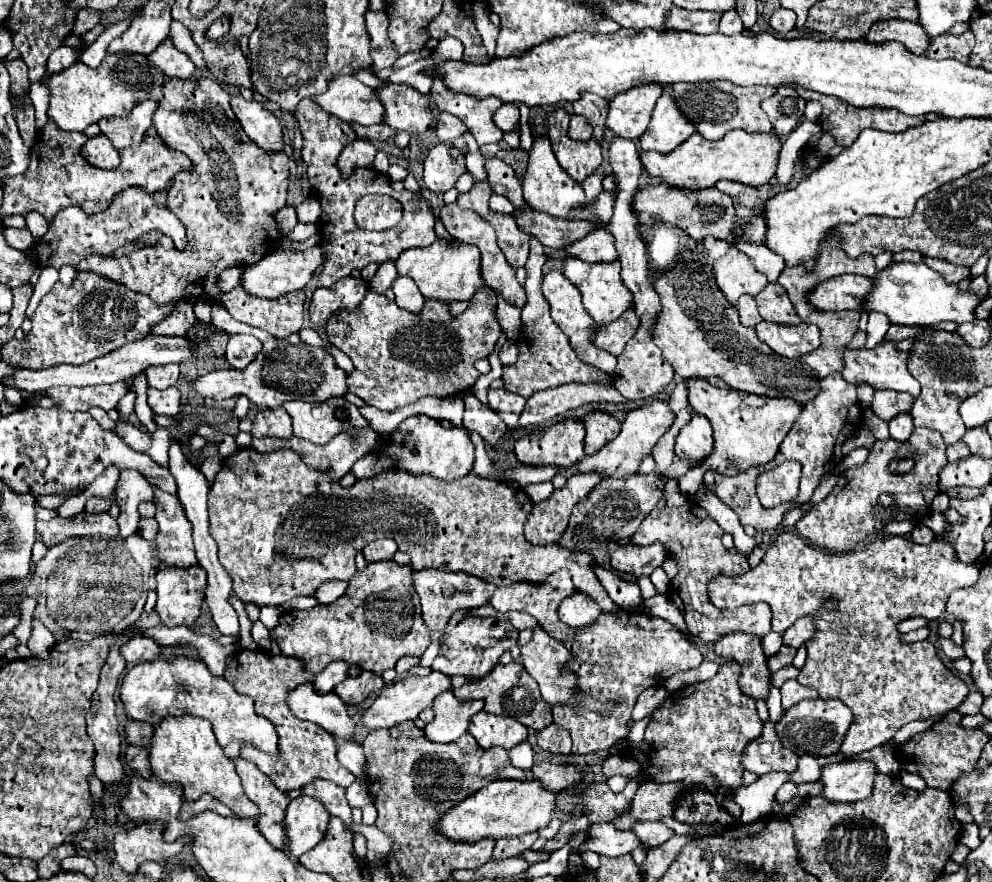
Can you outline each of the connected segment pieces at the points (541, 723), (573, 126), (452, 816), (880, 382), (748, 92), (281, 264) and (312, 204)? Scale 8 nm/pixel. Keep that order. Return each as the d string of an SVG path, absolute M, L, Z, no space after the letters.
M514 661L508 665L496 665L488 677L464 683L462 687L452 689L452 693L456 695L456 699L462 699L462 701L484 699L486 713L514 717L516 721L524 723L528 729L534 729L534 731L540 731L552 723L552 709L542 701L540 691L538 691L538 683L524 671L522 665L518 665Z
M572 115L568 135L570 135L572 139L582 139L582 141L590 139L590 137L592 137L592 131L588 131L588 121L586 121L586 119L580 119L578 115Z
M536 779L528 781L494 781L480 791L472 793L468 799L458 803L458 807L448 809L438 821L436 831L446 839L458 843L476 843L480 839L492 837L518 837L530 831L538 831L550 823L550 813L554 809L556 795L544 791Z
M878 343L872 349L856 349L856 351L846 351L844 353L844 371L842 377L850 383L860 383L866 381L874 389L894 389L894 391L906 391L914 399L920 395L920 383L908 373L906 369L906 353L900 353L894 349L894 343Z
M718 80L704 83L674 83L672 89L680 109L698 125L698 133L704 139L722 139L730 129L744 129L756 133L772 131L772 123L768 123L768 115L764 115L760 107L760 101L776 91L772 86L742 86L734 85L727 80Z
M318 245L312 247L312 249L306 249L306 251L282 251L282 249L276 249L276 251L268 253L268 255L264 255L264 259L260 259L260 263L254 263L252 267L246 267L242 271L240 285L250 295L264 297L264 299L276 299L276 297L282 297L286 293L304 289L304 285L310 281L312 273L322 265L322 261L324 261L324 251Z
M308 199L308 201L304 201L302 205L296 207L298 221L302 221L302 223L318 223L320 211L322 211L322 209L320 209L318 199Z

